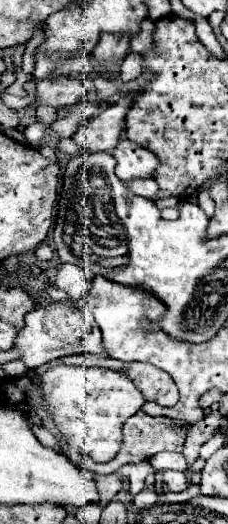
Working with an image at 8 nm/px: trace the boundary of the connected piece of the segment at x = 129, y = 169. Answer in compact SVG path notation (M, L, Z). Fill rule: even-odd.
M120 139L118 145L112 149L112 155L116 159L116 175L124 181L152 177L154 167L158 167L158 159L154 157L154 153L128 139Z

